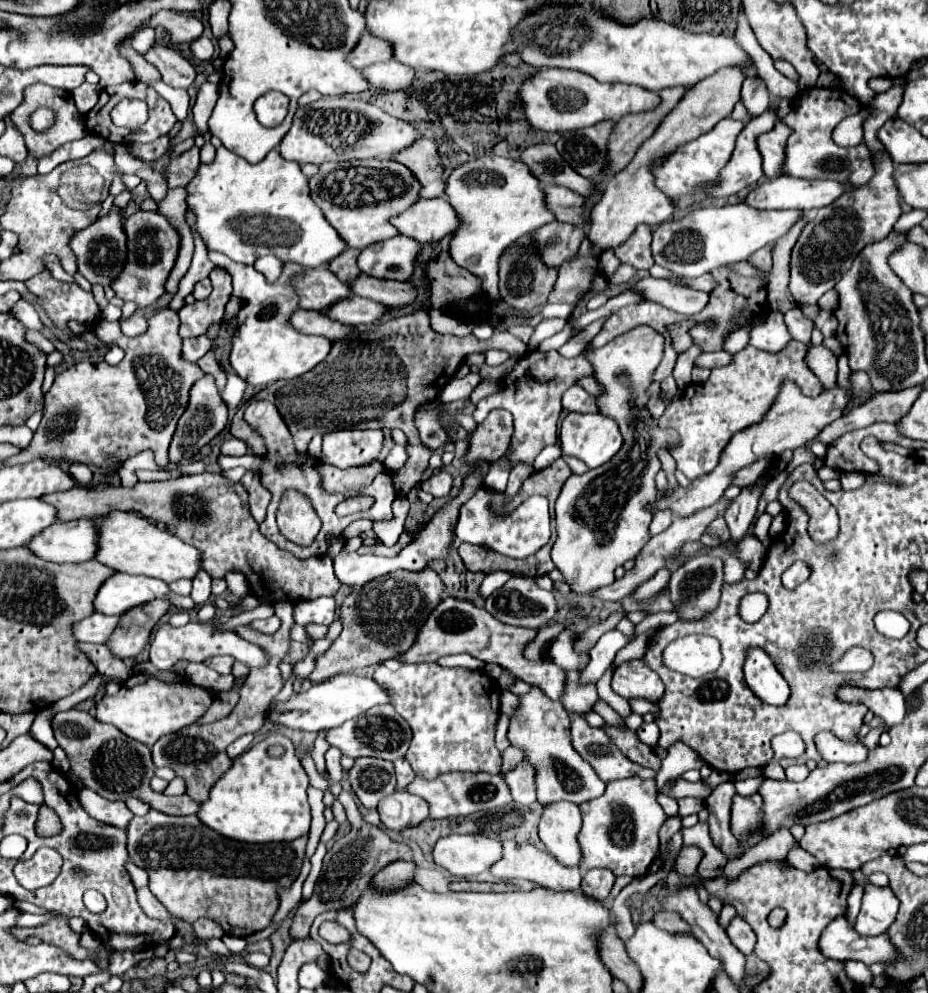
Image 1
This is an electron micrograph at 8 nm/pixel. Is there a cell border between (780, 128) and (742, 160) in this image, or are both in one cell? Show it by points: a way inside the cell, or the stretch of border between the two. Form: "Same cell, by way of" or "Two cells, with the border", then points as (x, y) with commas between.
Two cells, with the border (765, 179), (762, 167), (763, 157), (757, 140), (761, 134), (766, 134), (769, 130), (772, 130), (779, 120)

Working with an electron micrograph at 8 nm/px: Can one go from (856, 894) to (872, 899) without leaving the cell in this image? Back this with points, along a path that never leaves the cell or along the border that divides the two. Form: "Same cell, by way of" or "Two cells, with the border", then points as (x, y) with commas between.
Two cells, with the border (854, 927), (854, 923), (856, 922), (857, 916), (859, 915), (862, 906), (862, 899), (864, 894), (864, 889), (862, 889), (862, 886), (856, 885)

